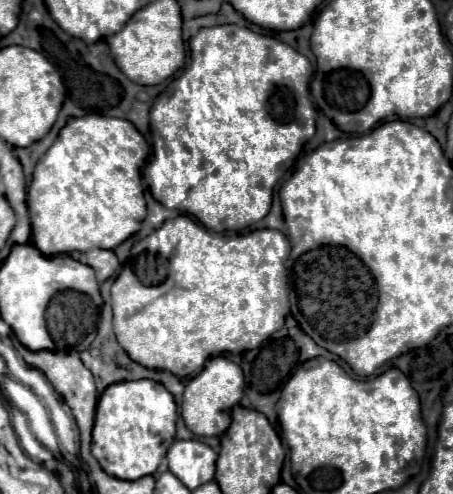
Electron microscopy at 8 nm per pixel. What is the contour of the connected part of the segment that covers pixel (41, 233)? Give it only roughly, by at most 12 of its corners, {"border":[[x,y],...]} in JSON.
{"border":[[70,118],[36,164],[46,256],[114,250],[146,218],[148,142]]}

